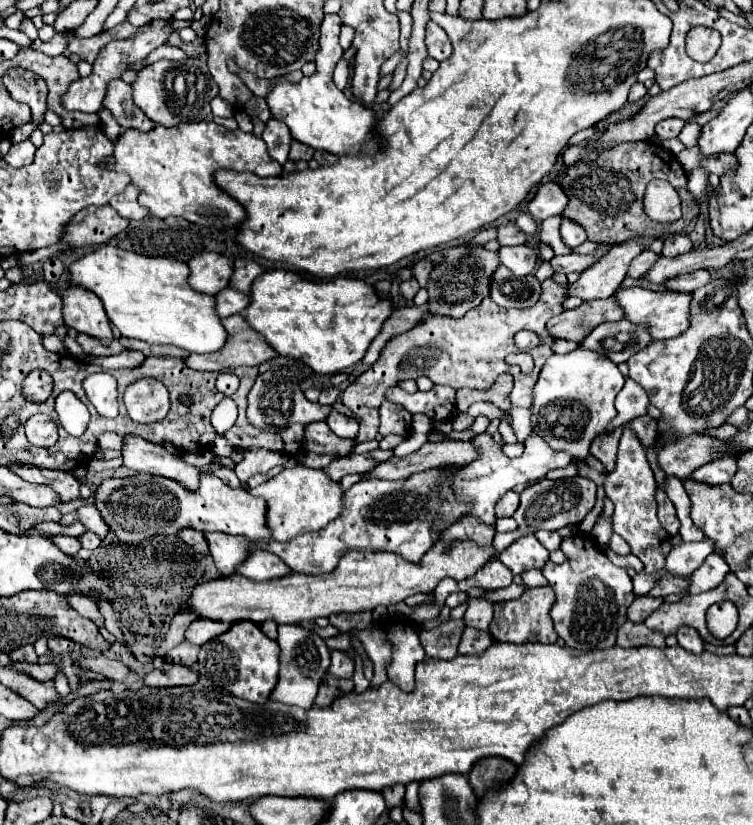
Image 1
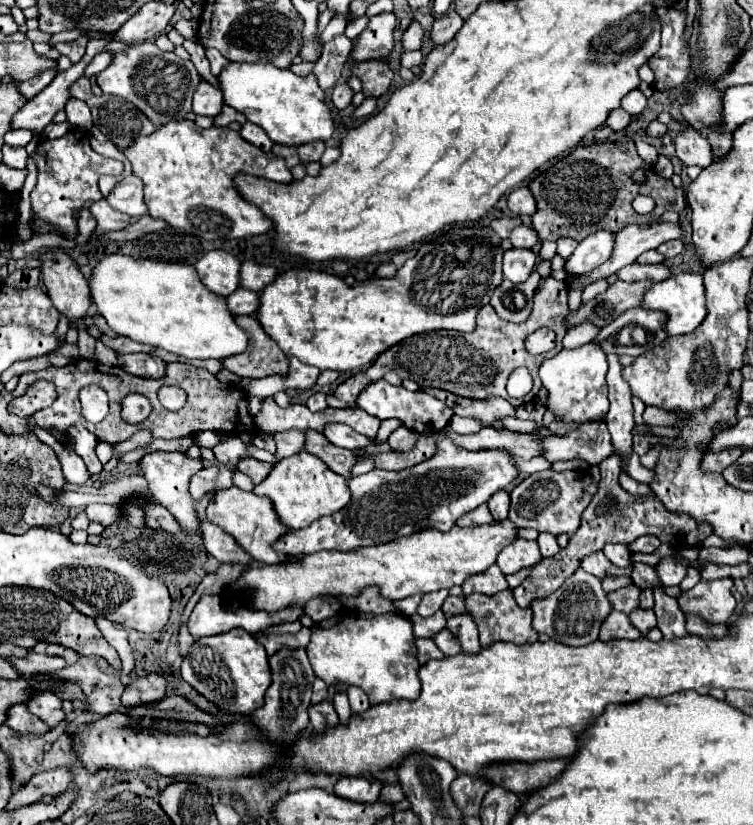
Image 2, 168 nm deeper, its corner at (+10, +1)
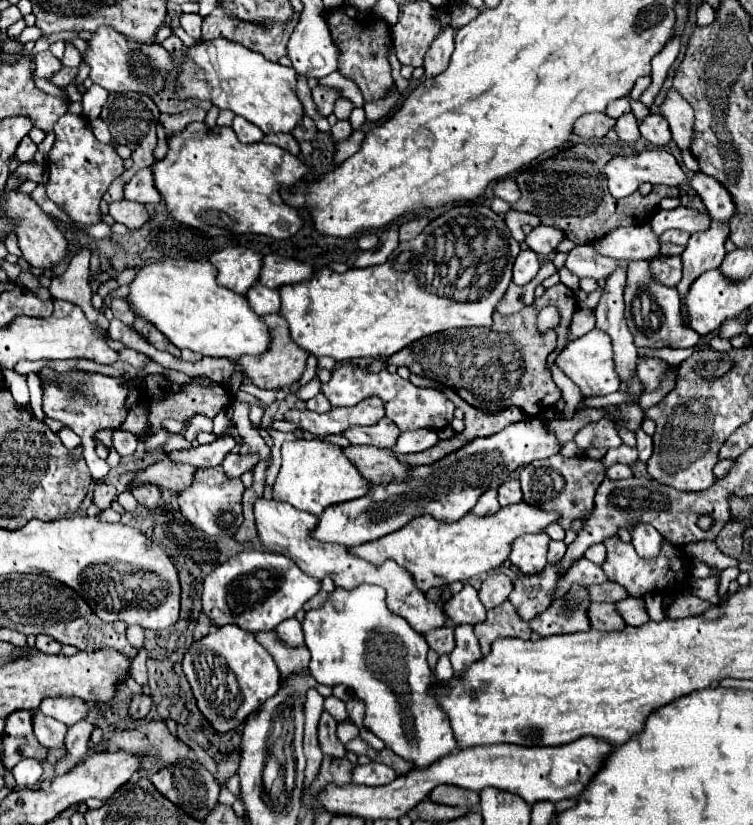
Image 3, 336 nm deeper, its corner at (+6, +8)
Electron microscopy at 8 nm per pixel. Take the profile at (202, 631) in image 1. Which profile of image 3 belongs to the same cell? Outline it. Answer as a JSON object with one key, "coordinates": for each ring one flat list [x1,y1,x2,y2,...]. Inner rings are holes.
{"coordinates":[[248,549,230,557,204,579,202,611,212,621,212,629,234,623,252,633,270,631,284,619,294,617,318,589,320,581,302,573,292,559,278,553]]}

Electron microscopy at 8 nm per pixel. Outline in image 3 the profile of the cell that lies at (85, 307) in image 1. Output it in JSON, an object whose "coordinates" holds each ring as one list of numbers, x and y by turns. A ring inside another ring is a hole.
{"coordinates":[[10,191,8,195,2,195,2,197,6,199,6,205,4,205,6,217,20,221,20,225,14,231,18,235,18,245,20,245,24,259,32,267,38,267,38,269,52,269,52,267,60,265,66,257,66,251,68,251,68,241,60,233,60,229,48,219,48,215,28,195,18,193,18,191]]}

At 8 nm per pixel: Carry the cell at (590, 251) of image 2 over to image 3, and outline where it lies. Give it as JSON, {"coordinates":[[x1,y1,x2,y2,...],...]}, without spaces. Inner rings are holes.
{"coordinates":[[632,225,632,227,616,227,602,237,590,241,596,253,614,259,652,259,658,255,658,237,652,235,650,225]]}

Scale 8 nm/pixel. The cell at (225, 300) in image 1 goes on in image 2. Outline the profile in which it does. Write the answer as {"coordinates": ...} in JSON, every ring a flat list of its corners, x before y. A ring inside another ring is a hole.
{"coordinates":[[238,288,234,294,230,294,230,298,226,298,228,302,228,308,234,316,238,314,246,314,246,316,252,316,258,312,258,306,260,306,260,296,256,292,250,292,250,290,244,290,244,288]]}

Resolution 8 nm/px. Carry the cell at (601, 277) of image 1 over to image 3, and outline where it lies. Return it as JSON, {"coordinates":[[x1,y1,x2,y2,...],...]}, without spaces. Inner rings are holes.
{"coordinates":[[682,205,672,211,660,209,650,219,650,227,656,237,660,237,666,229,680,229,680,231,696,233,696,231,704,231,706,225,710,225,710,217,706,213,698,213]]}

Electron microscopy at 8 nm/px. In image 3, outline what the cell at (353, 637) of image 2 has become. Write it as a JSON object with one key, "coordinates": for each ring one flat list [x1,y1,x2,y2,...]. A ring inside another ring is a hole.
{"coordinates":[[358,585,352,591,336,589,324,607,308,611,302,629,306,635,306,647,312,653,310,673,312,677,328,687,346,685,350,691,366,703,366,727,380,737,388,749,392,749,402,759,410,761,416,769,426,769,438,759,450,755,456,749,452,727,448,715,438,709,434,697,428,693,432,685,432,673,426,661,428,643,414,631,404,617,390,611,384,603,384,591,376,585]]}

